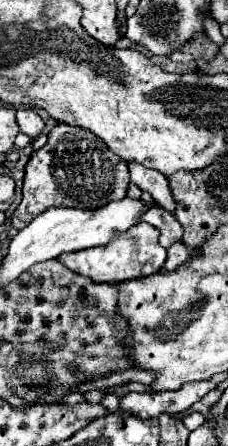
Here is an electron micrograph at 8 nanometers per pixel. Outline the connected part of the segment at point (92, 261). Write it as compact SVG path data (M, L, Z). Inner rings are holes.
M139 222L139 226L133 226L125 234L119 234L107 246L95 246L95 248L77 250L77 252L59 256L59 260L69 270L81 276L87 276L93 282L107 282L107 284L119 284L125 280L139 278L139 276L155 274L163 268L165 258L167 258L167 250L159 244L159 230L147 222Z

